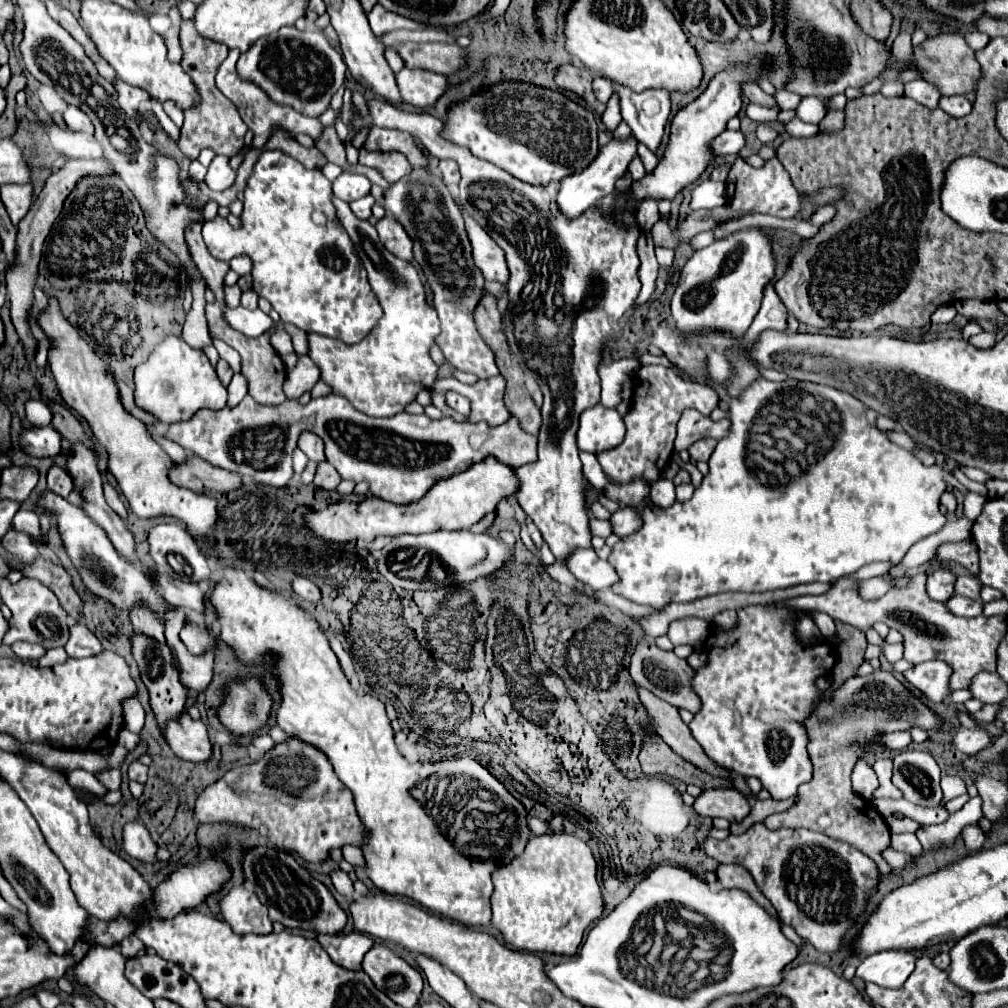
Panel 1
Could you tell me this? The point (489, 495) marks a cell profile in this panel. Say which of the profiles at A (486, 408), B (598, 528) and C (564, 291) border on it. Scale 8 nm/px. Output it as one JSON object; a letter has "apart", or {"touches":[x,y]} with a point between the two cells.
{"A":"apart","B":"apart","C":{"touches":[518,485]}}

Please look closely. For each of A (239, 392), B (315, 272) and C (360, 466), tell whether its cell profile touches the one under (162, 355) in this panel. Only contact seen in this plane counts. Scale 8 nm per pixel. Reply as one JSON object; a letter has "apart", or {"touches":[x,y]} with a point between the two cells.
{"A":{"touches":[227,396]},"B":"apart","C":{"touches":[195,413]}}

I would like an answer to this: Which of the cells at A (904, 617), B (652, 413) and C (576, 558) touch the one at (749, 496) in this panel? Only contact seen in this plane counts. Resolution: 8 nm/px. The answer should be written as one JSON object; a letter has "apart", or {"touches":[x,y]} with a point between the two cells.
{"A":{"touches":[840,577]},"B":{"touches":[716,393]},"C":{"touches":[615,571]}}

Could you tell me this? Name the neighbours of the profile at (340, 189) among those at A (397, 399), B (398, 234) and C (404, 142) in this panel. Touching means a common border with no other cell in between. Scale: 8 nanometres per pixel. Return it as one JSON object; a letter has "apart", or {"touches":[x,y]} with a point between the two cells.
{"A":{"touches":[340,199]},"B":"apart","C":"apart"}

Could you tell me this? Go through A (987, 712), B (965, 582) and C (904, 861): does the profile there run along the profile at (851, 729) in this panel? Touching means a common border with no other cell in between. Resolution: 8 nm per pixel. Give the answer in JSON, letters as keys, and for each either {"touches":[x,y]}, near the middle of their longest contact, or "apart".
{"A":"apart","B":"apart","C":{"touches":[885,858]}}

